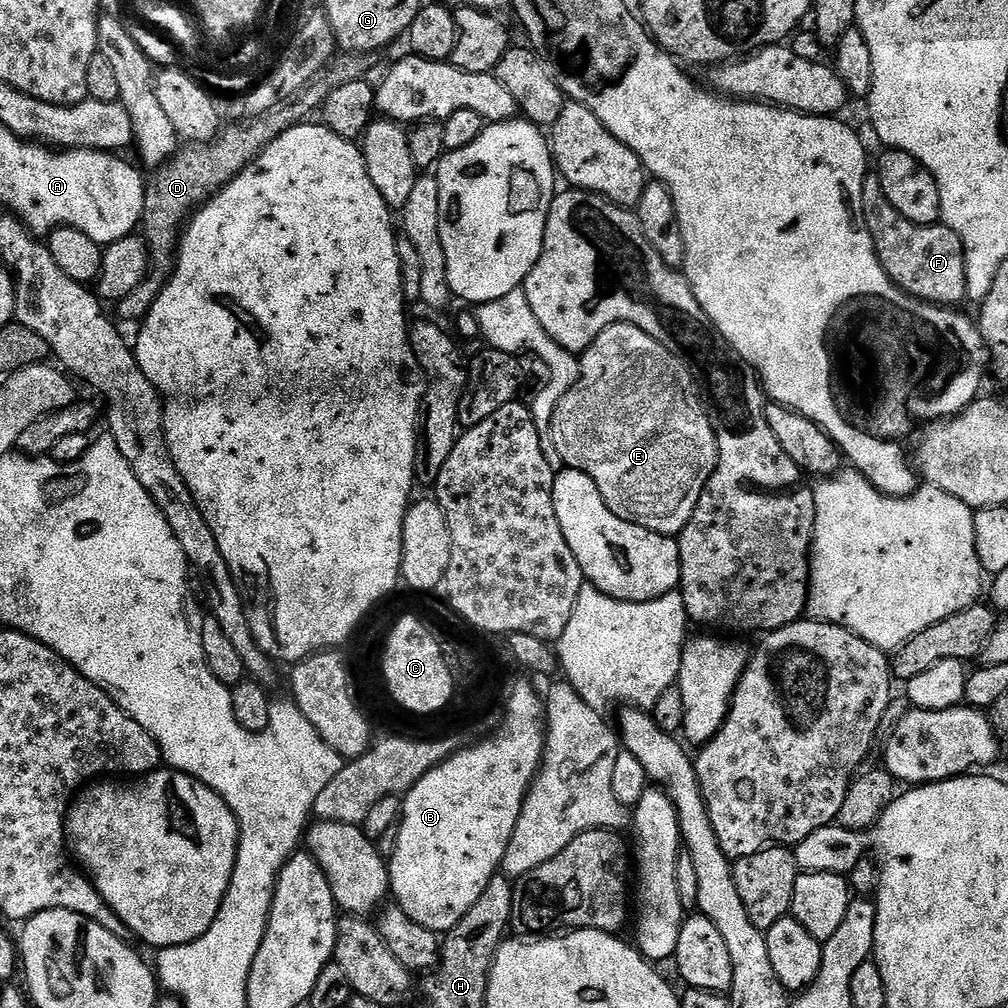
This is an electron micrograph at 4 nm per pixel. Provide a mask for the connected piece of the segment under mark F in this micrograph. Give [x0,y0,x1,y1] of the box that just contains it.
[860,174,966,306]

